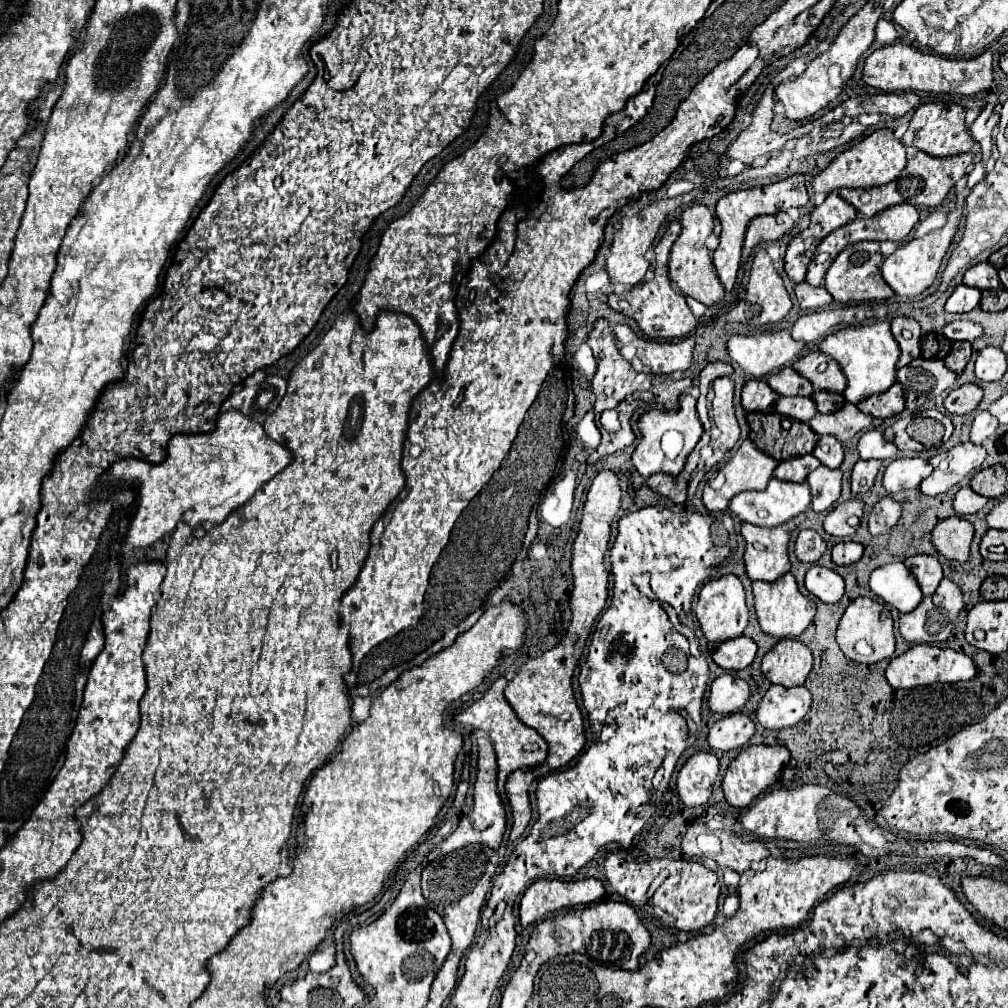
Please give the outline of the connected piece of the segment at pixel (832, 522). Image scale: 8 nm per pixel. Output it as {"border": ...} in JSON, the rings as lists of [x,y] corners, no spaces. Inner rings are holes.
{"border":[[[853,498],[853,500],[841,502],[835,510],[831,510],[823,522],[823,528],[831,536],[845,538],[855,534],[861,516],[863,516],[863,502],[859,498]]]}

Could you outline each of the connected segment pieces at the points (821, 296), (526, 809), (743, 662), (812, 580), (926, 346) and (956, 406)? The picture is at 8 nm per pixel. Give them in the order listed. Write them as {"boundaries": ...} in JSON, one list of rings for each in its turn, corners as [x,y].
{"boundaries":[[[[807,282],[795,284],[795,296],[799,300],[801,310],[817,310],[833,302],[833,296],[823,286],[811,286]]],[[[509,792],[509,796],[511,796],[511,808],[513,808],[513,828],[511,828],[509,840],[515,842],[531,820],[531,806],[529,806],[529,800],[517,800],[517,796],[523,796],[523,792]]],[[[731,638],[727,642],[713,644],[713,660],[725,670],[743,670],[747,668],[757,654],[757,644],[747,638]]],[[[813,564],[805,576],[805,588],[819,600],[833,604],[843,596],[843,578],[835,570]]],[[[929,332],[921,336],[921,356],[923,358],[939,358],[943,360],[951,350],[951,340],[945,338],[941,332]]],[[[963,384],[949,392],[945,398],[945,408],[951,414],[969,414],[977,408],[983,398],[983,388],[979,384]]]]}

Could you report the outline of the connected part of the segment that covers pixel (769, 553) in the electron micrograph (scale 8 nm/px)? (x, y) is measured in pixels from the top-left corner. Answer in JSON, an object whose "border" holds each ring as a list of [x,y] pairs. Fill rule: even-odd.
{"border":[[[805,512],[791,518],[789,522],[775,526],[775,528],[761,528],[753,524],[743,524],[741,534],[745,538],[747,550],[745,550],[745,568],[747,576],[755,580],[777,580],[777,576],[783,576],[791,570],[791,562],[787,556],[787,544],[791,538],[793,528],[799,526],[799,522],[805,520]],[[759,542],[765,546],[765,550],[757,550],[753,544]]]}

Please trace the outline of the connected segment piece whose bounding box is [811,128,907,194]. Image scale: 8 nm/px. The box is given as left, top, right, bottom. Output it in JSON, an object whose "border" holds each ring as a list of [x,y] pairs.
{"border":[[[881,128],[871,132],[851,148],[843,150],[825,170],[821,170],[811,180],[811,186],[815,192],[825,192],[825,194],[839,188],[871,188],[871,186],[887,184],[893,178],[897,178],[905,168],[905,164],[907,164],[907,158],[905,158],[903,142],[893,136],[891,128]]]}

